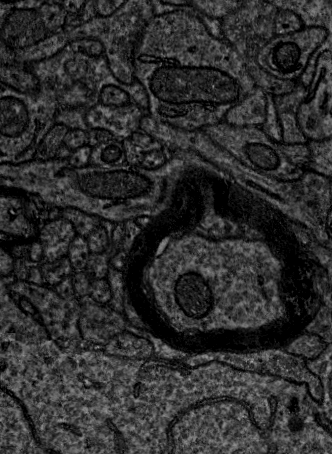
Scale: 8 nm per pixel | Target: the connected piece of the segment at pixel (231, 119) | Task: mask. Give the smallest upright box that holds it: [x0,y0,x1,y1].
[223,86,266,127]

